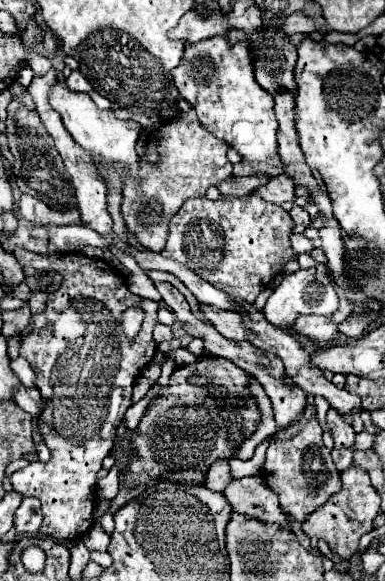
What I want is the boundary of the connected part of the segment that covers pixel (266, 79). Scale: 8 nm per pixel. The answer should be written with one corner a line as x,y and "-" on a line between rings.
275,29
245,35
245,33
229,33
229,43
247,41
251,45
251,53
255,55
255,79
257,83
269,91
271,95
279,93
281,89
295,93
297,83
293,77
295,61
297,61
297,47

